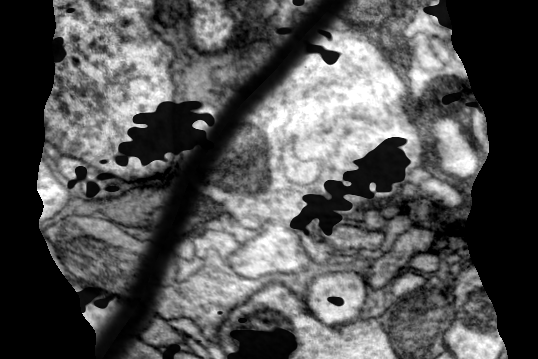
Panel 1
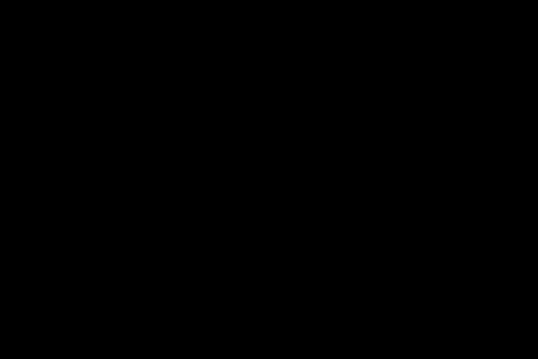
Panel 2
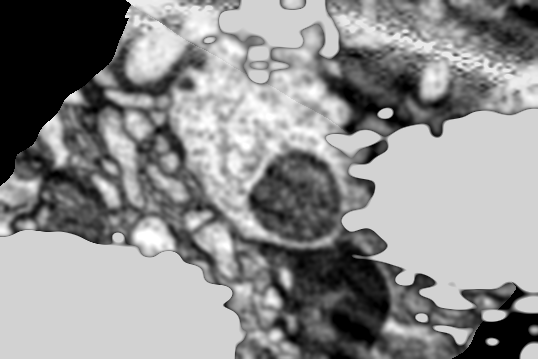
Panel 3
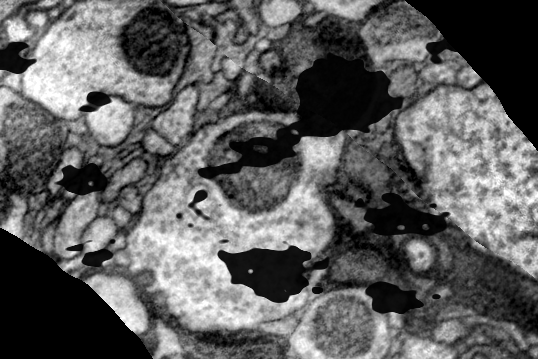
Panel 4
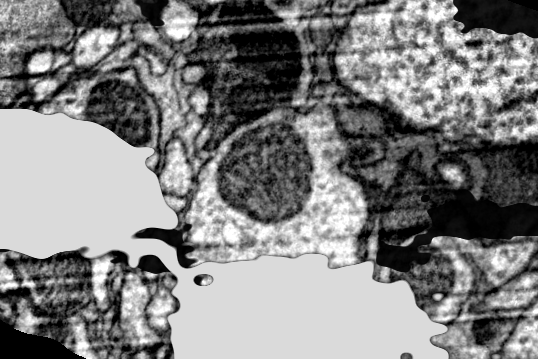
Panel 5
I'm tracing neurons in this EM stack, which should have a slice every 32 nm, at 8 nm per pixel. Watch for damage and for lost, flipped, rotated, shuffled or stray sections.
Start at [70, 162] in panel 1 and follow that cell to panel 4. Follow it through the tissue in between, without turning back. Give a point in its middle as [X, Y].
[470, 77]

